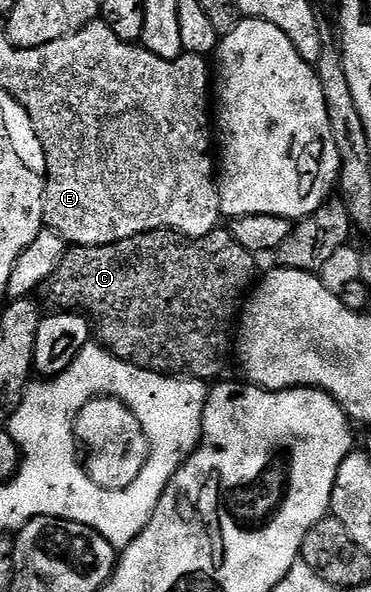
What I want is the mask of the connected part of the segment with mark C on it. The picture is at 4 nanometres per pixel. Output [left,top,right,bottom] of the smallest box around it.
[42,230,257,382]

